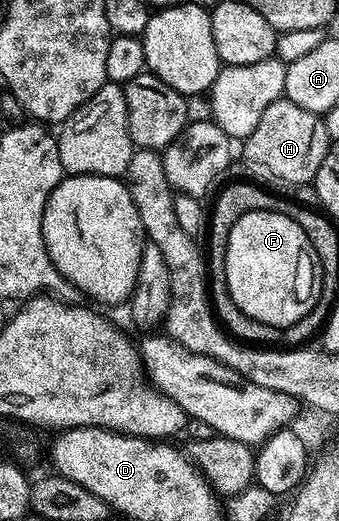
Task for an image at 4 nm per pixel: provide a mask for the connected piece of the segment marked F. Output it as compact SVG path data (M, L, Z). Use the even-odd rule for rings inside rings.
M270 210L242 214L242 218L234 222L234 230L230 230L225 254L225 274L230 296L243 314L268 323L273 330L289 328L316 305L318 268L314 263L310 238L306 238L302 226L298 226L294 218L286 218L286 214Z

